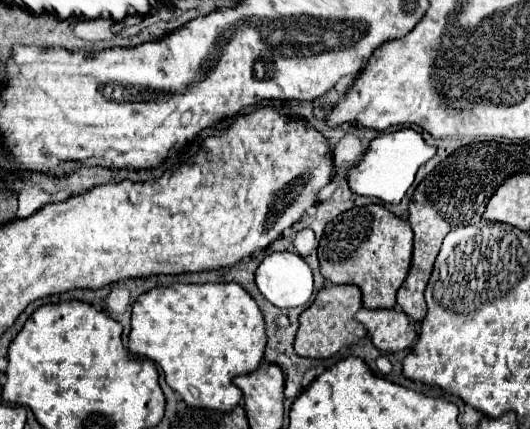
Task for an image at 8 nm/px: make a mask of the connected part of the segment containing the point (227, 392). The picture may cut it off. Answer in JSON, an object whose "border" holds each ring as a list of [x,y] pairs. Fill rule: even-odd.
{"border":[[[173,283],[167,287],[155,287],[143,293],[133,303],[129,351],[155,361],[163,373],[167,385],[177,391],[189,407],[231,411],[239,405],[243,393],[233,385],[233,377],[255,371],[263,359],[267,345],[265,321],[255,299],[237,283]]]}

